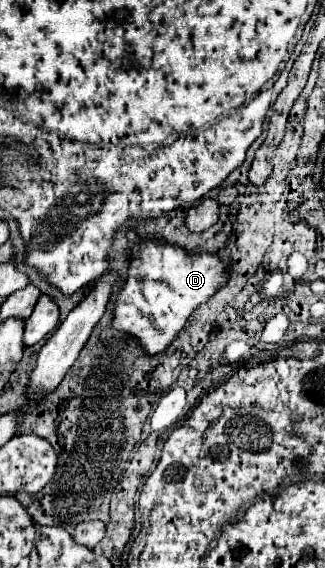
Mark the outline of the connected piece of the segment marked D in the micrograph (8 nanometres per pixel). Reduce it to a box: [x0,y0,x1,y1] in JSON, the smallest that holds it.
[114,232,228,354]

